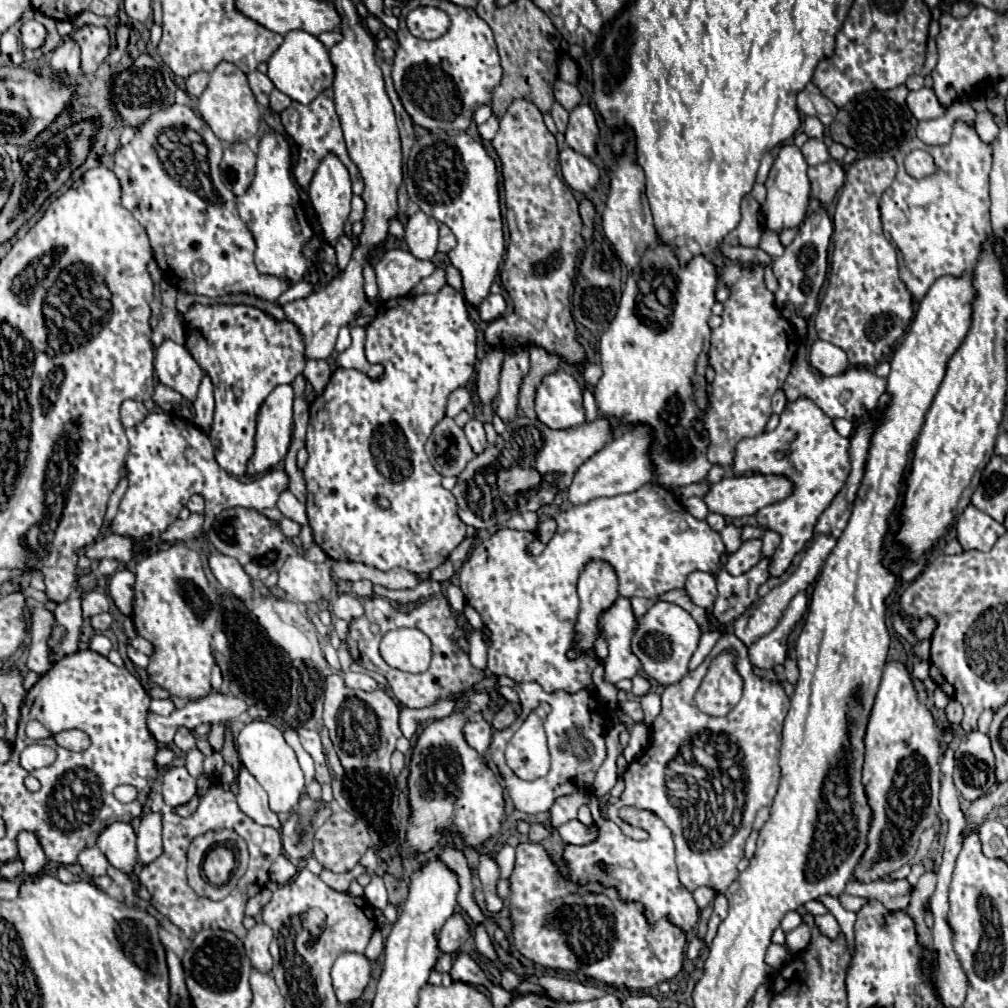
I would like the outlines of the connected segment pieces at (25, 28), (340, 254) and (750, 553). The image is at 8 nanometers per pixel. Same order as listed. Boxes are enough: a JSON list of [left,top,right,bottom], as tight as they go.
[[20,19,48,49],[336,235,354,269],[724,539,762,575]]

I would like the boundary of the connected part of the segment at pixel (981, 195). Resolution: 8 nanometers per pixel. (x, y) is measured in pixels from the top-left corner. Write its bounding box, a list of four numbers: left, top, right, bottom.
[880,123,992,287]

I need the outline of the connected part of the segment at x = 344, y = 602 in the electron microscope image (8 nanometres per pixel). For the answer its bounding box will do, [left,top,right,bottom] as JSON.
[332,593,364,621]

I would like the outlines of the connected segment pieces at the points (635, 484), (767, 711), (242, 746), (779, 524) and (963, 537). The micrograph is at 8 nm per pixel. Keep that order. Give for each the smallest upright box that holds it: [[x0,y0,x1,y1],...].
[[568,427,652,505],[618,633,790,893],[236,721,304,813],[732,397,850,577],[956,505,1006,551]]

